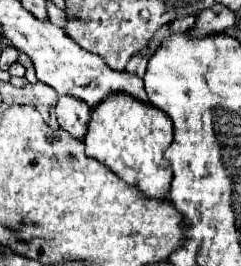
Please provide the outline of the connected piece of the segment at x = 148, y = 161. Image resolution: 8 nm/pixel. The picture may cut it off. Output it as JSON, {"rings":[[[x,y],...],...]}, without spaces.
{"rings":[[[109,93],[105,101],[91,109],[91,121],[83,139],[85,153],[117,173],[125,183],[135,185],[147,197],[165,197],[171,187],[171,165],[163,153],[173,141],[173,121],[151,103],[143,103],[129,93]]]}

